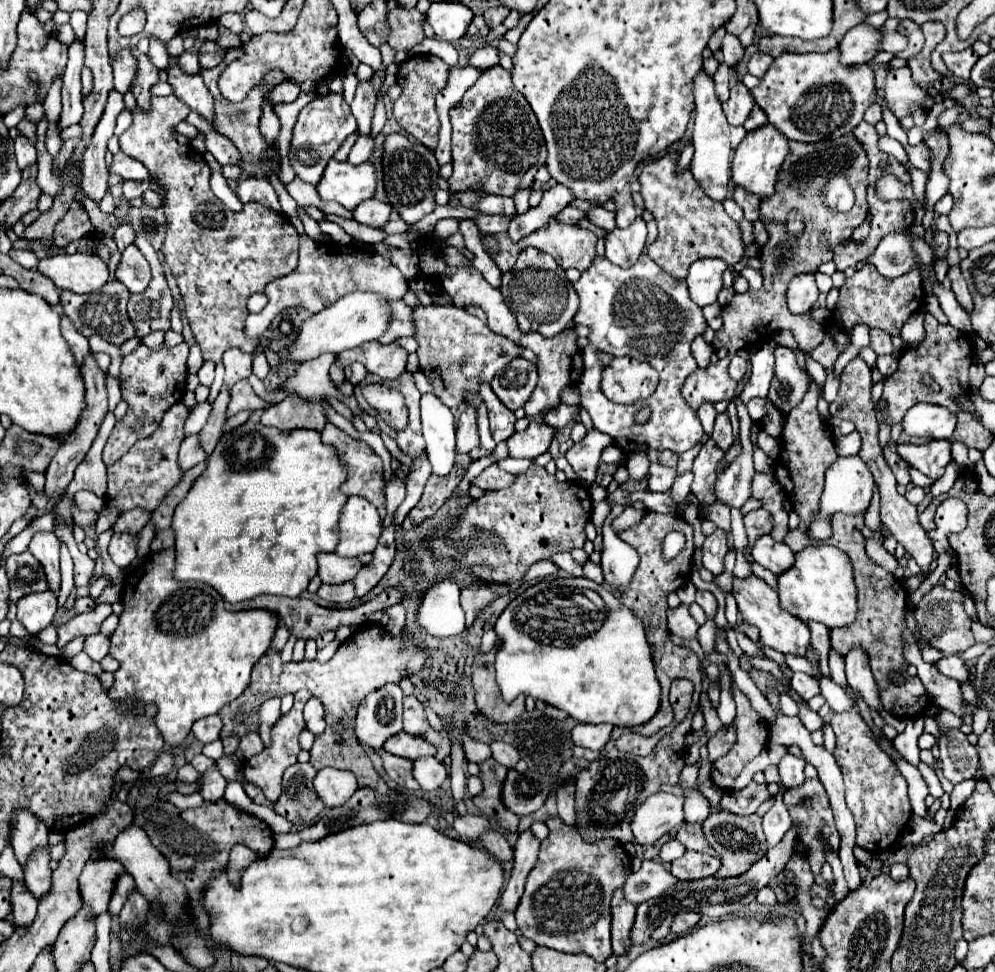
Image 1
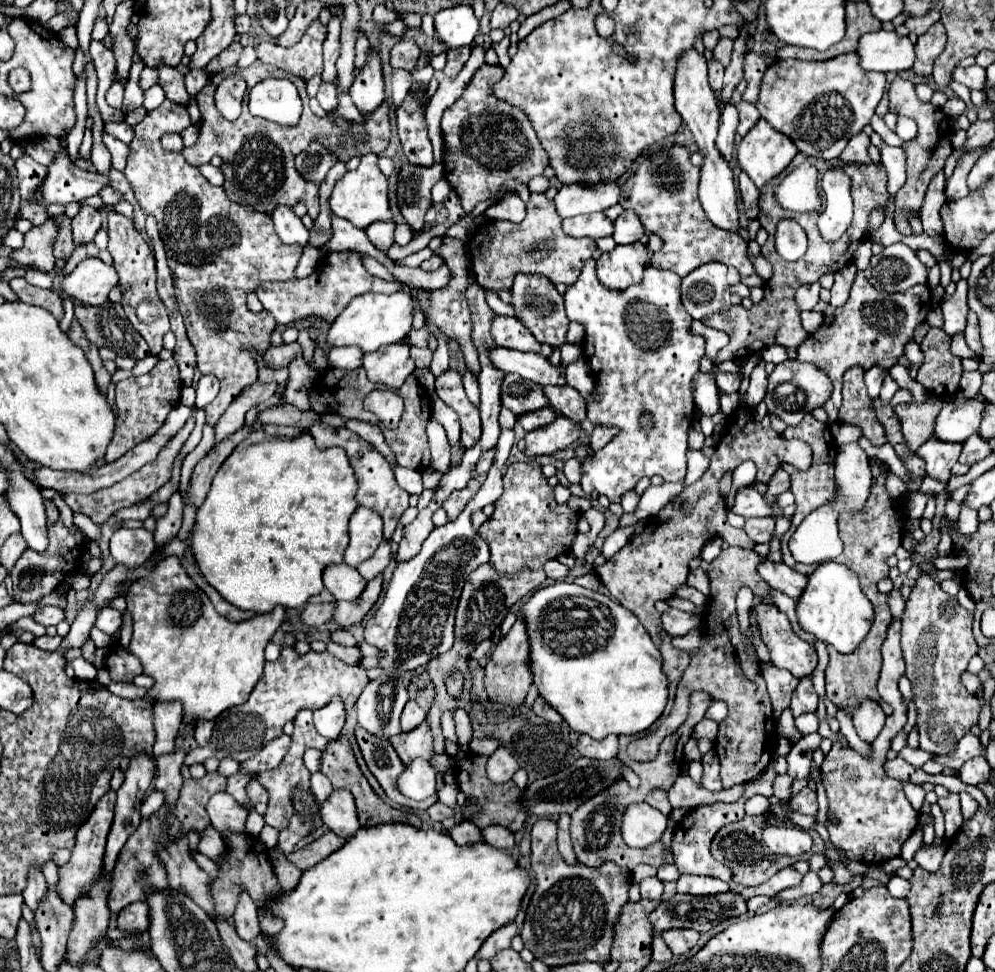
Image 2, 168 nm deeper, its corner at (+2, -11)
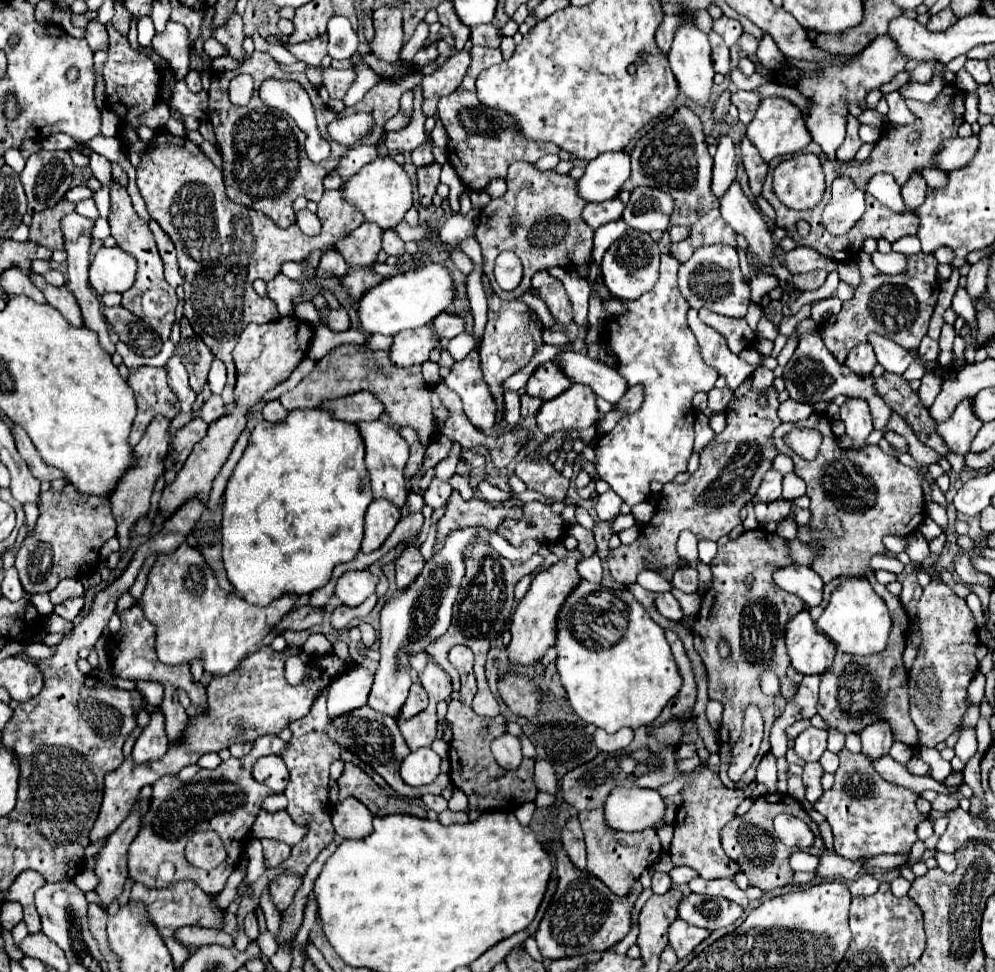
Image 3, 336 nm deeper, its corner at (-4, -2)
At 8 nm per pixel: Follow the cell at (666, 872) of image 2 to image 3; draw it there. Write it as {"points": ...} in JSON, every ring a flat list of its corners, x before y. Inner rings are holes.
{"points":[[673,867,673,871,669,873,669,877,673,879,673,883,683,885,683,883,689,883,691,877,697,877,697,873,693,869,687,869,687,867]]}

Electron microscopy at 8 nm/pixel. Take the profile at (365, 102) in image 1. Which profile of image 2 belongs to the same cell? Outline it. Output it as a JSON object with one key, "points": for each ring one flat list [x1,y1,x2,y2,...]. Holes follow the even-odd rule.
{"points":[[371,46,365,66,359,70,353,86,349,88,351,98,353,98,355,106,361,110,361,114,373,112,383,102,383,98,385,98,383,86,385,84,383,84,383,68,381,68,379,48]]}

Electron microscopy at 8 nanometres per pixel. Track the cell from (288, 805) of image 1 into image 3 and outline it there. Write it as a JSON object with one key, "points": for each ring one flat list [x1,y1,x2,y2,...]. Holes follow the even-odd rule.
{"points":[[261,839,263,843,263,853,265,853,265,861,267,861,267,867,273,869,273,867,279,867,281,861,285,861,291,853,291,847,283,841,275,841,275,839]]}

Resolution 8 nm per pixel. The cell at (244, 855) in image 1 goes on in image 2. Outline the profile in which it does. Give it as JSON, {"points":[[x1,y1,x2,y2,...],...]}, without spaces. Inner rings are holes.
{"points":[[241,892,241,898,239,898,237,910,233,914,233,920,235,920,237,934,247,942,251,942,261,932,259,918,257,918,257,908,255,908,255,904,249,898,247,892]]}

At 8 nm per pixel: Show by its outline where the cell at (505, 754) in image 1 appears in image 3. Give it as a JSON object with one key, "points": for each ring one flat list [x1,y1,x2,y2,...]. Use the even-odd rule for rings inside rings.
{"points":[[505,733,503,737,495,739,491,745,493,757,495,761,503,767,503,769,517,769,523,755,521,755,521,741,509,733]]}

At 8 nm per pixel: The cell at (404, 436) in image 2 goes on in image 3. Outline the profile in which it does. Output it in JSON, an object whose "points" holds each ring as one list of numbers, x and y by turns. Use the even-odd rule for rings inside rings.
{"points":[[339,345,321,361,317,361,315,369,293,391,281,395,279,401,287,411,313,409,321,401,343,397,361,389,373,393,383,403,385,413,393,425,415,429,421,445,425,447,431,443,435,437,431,395,429,385,421,375,421,365,413,365,411,369,395,369,395,365,387,361,387,351,361,351,359,345]]}

